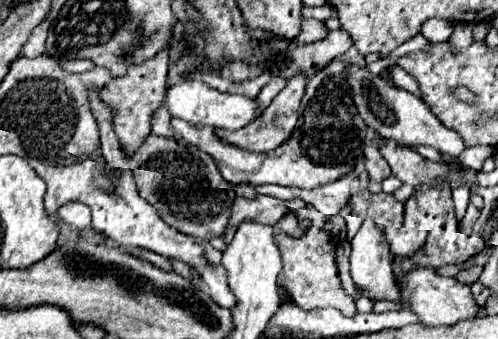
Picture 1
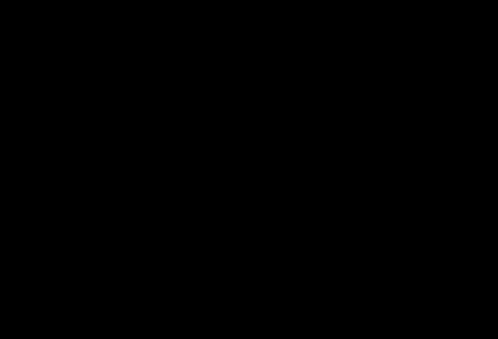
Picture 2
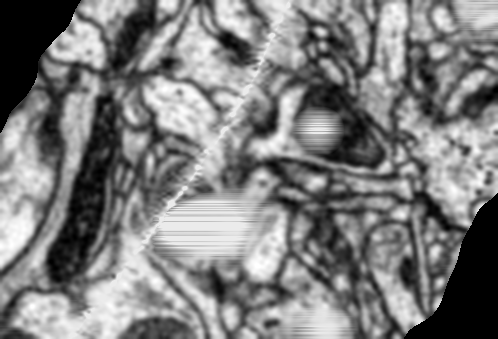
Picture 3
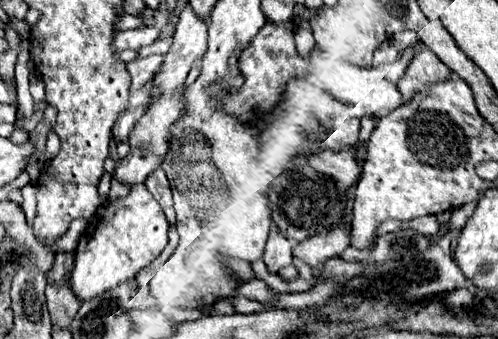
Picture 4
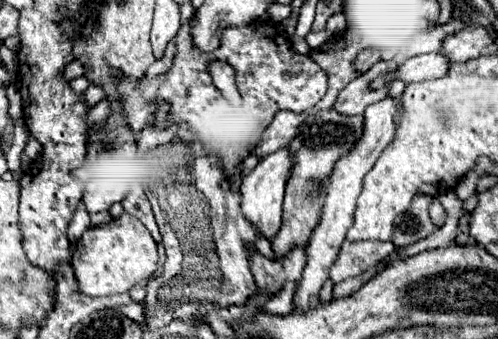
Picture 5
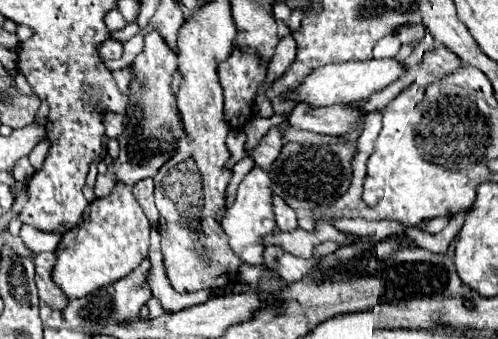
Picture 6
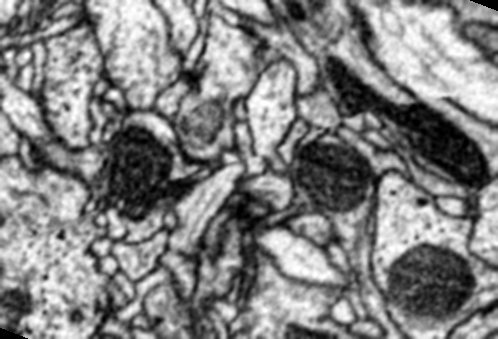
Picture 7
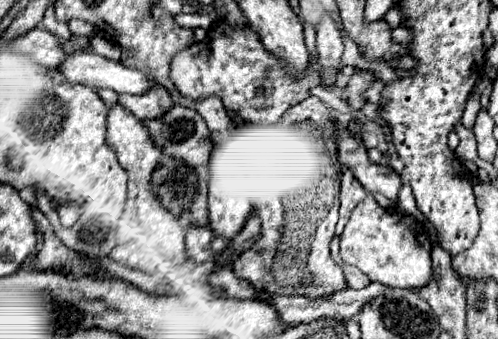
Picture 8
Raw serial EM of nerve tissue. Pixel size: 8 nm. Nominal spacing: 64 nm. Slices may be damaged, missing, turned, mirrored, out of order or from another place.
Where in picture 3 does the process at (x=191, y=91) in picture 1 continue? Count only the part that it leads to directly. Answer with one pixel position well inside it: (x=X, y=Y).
(x=263, y=251)

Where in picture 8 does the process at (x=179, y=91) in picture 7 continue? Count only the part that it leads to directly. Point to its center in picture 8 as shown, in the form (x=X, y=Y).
(x=351, y=192)

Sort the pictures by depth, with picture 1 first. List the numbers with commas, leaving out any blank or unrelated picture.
1, 3, 7, 6, 4, 8, 5

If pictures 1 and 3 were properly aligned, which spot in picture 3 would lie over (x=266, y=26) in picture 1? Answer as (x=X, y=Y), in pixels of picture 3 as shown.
(x=370, y=234)

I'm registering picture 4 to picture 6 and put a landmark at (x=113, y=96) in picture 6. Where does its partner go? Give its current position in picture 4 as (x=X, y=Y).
(x=125, y=90)

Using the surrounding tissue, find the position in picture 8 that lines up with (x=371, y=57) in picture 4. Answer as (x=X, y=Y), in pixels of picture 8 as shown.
(x=121, y=52)

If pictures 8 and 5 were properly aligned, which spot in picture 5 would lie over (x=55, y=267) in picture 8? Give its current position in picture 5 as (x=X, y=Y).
(x=447, y=255)

